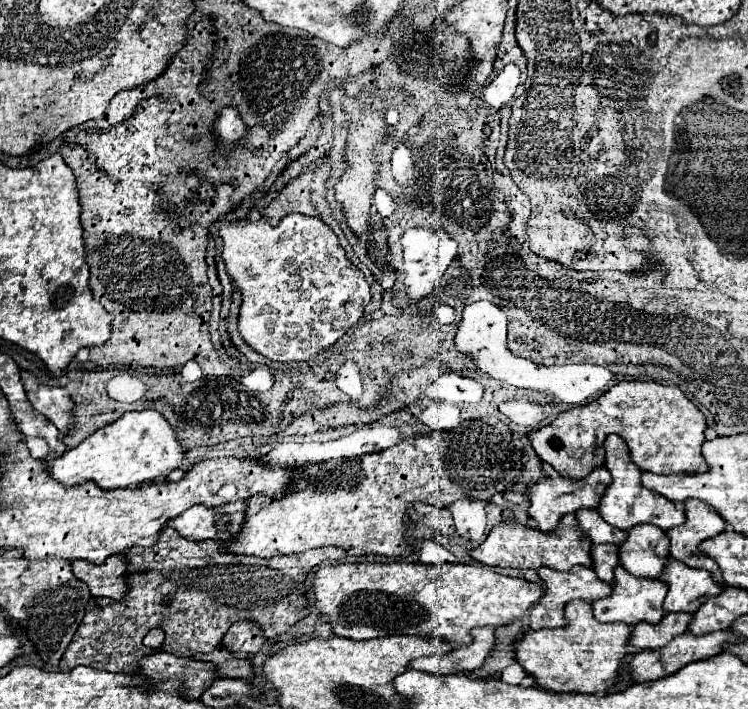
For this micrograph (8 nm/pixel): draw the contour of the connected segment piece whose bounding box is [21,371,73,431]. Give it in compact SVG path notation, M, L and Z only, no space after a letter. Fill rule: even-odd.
M21 371L21 381L25 387L25 393L31 401L31 405L45 415L51 423L55 423L57 429L67 429L71 417L73 417L73 401L63 387L49 387L37 381L35 375L29 371Z

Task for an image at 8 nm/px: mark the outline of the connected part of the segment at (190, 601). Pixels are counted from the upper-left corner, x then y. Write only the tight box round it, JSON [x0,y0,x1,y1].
[59,527,347,673]

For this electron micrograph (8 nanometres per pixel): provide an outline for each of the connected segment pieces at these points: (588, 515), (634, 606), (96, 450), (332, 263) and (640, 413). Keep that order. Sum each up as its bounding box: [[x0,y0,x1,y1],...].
[[575,509,627,545],[593,565,669,625],[49,409,183,491],[219,215,371,363],[529,381,707,481]]

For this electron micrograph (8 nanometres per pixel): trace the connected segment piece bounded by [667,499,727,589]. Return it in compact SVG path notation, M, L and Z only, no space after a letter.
M697 499L685 501L685 513L687 513L687 521L677 529L667 531L671 539L671 557L689 567L709 571L711 577L721 585L721 589L725 589L727 585L721 577L719 565L699 549L701 541L725 531L727 527L725 521L707 503Z

